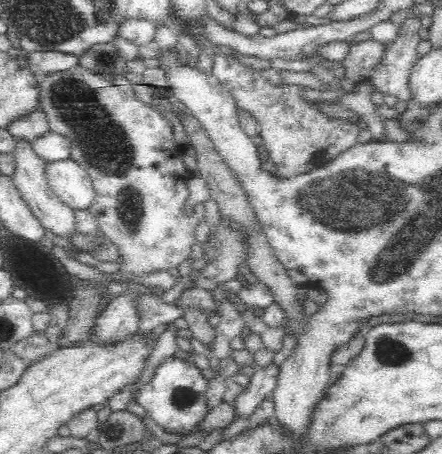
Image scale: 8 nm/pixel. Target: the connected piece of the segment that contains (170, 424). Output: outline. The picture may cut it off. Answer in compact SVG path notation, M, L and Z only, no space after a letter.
M173 357L166 359L153 373L150 382L138 395L138 404L146 410L146 415L166 432L185 437L196 435L196 433L202 433L202 423L212 411L206 395L208 386L201 371L192 363Z

